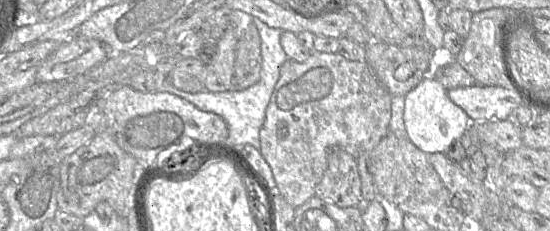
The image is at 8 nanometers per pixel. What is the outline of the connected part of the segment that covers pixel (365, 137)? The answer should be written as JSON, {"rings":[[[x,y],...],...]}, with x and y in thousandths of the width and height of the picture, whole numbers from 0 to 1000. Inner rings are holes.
{"rings":[[[567,225],[553,268],[520,260],[509,294],[509,333],[473,558],[473,658],[495,736],[504,827],[540,900],[573,844],[595,727],[598,636],[618,632],[647,688],[653,662],[676,658],[707,571],[711,433],[713,411],[665,268],[636,264],[616,229],[587,225]]]}

